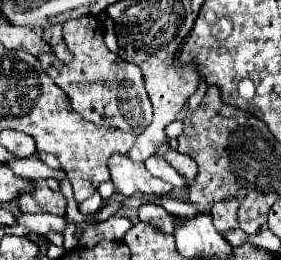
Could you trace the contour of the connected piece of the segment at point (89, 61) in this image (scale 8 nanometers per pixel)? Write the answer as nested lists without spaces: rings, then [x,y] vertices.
[[[97,17],[67,21],[63,23],[63,39],[73,53],[71,65],[59,63],[53,53],[39,55],[39,61],[47,75],[67,93],[75,111],[99,127],[115,127],[135,135],[142,133],[151,123],[153,109],[143,87],[141,71],[105,47],[101,21]]]

